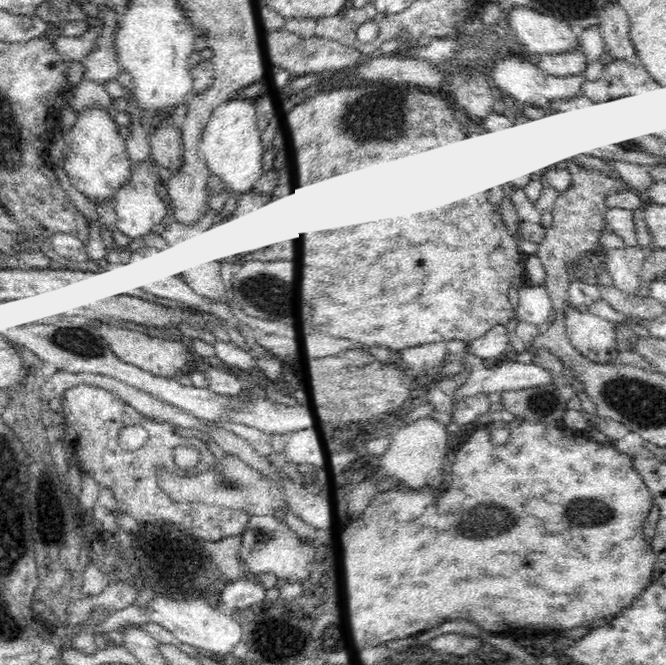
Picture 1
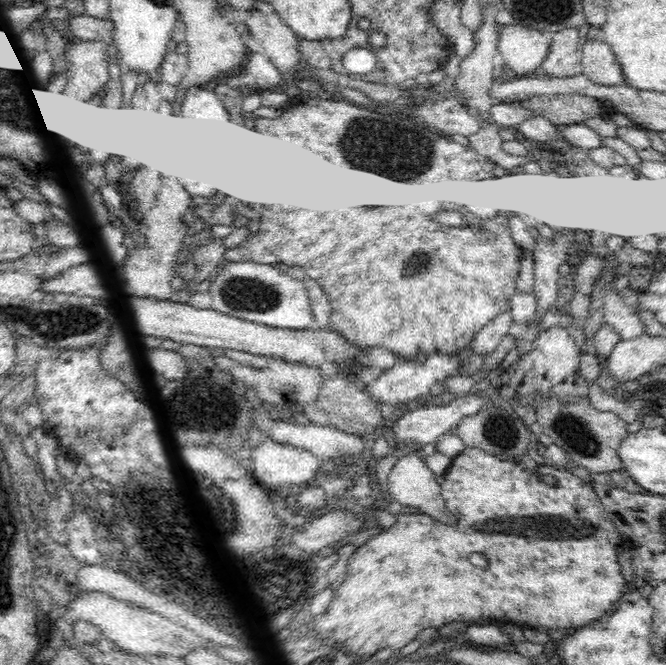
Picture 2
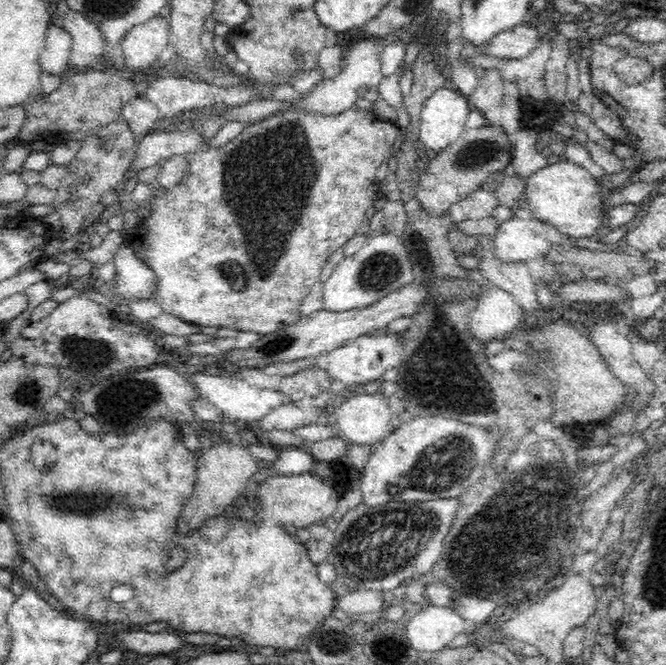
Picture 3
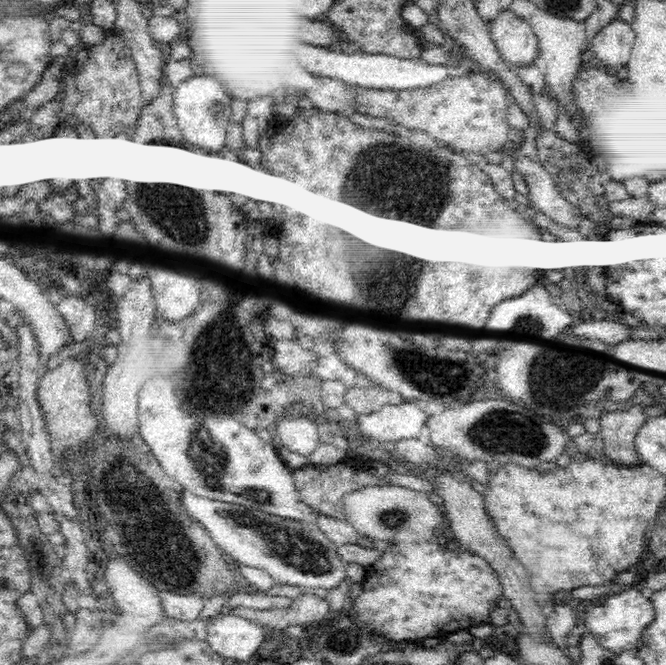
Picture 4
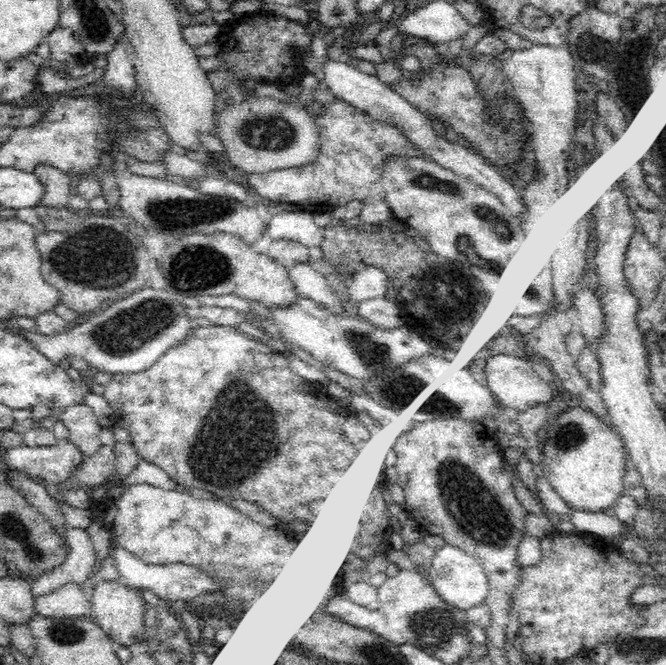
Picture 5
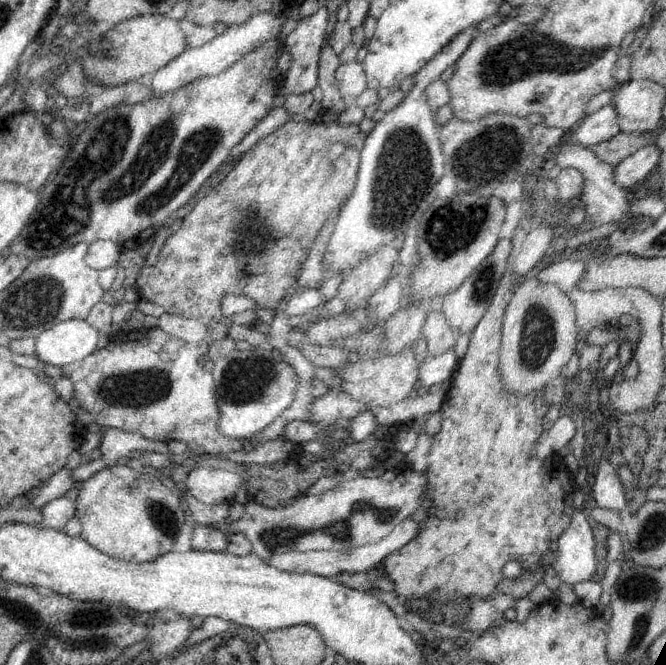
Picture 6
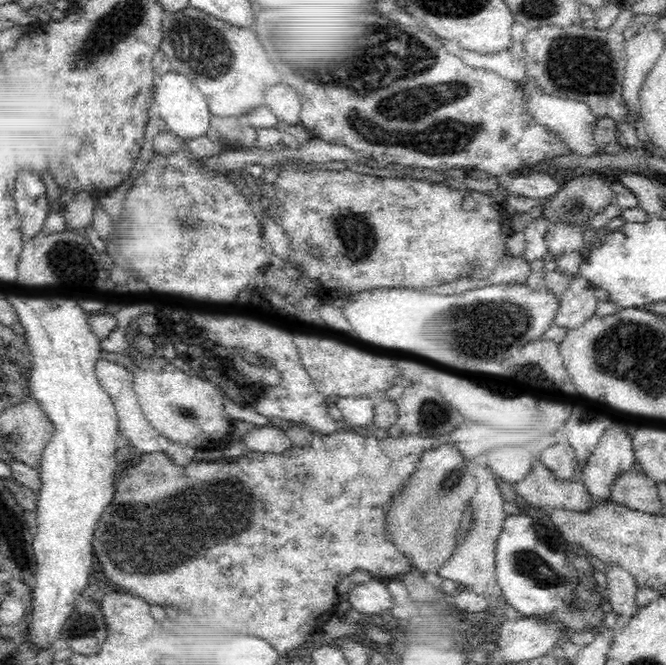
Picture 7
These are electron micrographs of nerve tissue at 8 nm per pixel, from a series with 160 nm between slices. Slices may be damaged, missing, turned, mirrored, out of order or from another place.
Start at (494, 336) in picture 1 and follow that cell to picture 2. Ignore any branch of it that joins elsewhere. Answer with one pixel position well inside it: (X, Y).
(406, 381)

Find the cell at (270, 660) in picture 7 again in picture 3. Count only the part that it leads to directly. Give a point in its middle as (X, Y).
(433, 628)

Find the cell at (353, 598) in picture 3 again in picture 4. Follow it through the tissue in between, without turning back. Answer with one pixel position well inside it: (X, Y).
(306, 609)

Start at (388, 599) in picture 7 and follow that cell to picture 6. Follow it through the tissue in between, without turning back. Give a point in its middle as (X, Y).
(551, 441)

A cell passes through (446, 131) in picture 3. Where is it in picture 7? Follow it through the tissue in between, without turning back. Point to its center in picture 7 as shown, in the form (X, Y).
(186, 111)

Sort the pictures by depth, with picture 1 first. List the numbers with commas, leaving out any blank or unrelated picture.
1, 2, 3, 4, 5, 6, 7

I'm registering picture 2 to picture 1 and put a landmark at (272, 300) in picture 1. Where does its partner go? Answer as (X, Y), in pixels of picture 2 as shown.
(244, 296)

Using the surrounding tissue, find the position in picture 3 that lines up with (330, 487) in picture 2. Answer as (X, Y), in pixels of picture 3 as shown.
(324, 451)

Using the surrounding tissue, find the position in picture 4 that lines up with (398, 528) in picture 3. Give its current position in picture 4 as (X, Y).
(262, 527)

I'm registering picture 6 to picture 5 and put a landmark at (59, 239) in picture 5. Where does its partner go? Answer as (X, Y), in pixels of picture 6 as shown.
(526, 127)

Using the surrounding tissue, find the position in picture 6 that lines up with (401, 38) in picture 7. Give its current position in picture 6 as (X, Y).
(97, 128)

